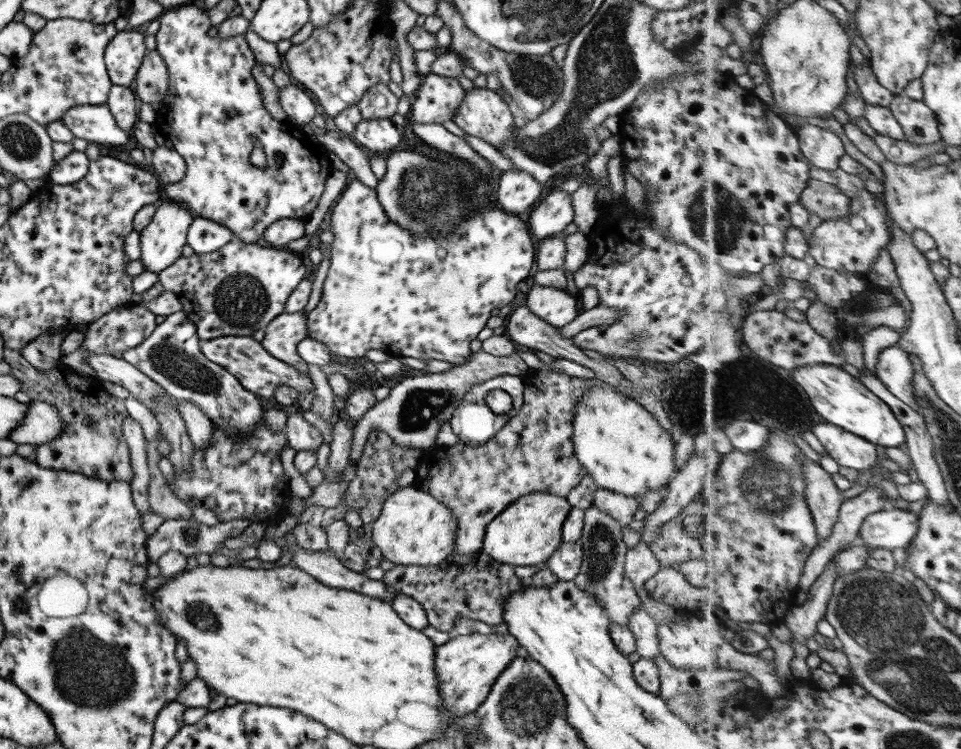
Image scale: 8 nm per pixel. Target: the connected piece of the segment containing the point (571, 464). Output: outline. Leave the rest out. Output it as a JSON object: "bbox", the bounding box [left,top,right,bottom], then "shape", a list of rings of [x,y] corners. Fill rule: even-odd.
{"bbox":[414,351,608,554],"shape":[[[542,351],[536,356],[543,367],[521,375],[525,384],[522,408],[494,438],[476,446],[462,441],[451,447],[434,446],[423,451],[414,468],[414,485],[452,510],[458,522],[454,539],[454,552],[458,554],[480,551],[488,523],[518,497],[532,492],[566,497],[587,475],[576,458],[572,440],[576,406],[590,385],[608,385],[608,382],[554,372],[554,361],[558,358]]]}

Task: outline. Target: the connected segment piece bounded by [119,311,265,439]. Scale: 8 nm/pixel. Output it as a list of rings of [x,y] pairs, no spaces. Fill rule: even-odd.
[[[184,311],[169,314],[166,319],[157,324],[157,328],[150,334],[147,340],[144,340],[139,346],[132,347],[119,354],[126,362],[133,364],[140,372],[150,376],[154,382],[160,384],[172,398],[178,401],[188,401],[196,405],[208,415],[213,426],[222,427],[224,431],[232,431],[232,435],[246,439],[250,433],[254,432],[254,425],[258,419],[262,419],[264,409],[256,396],[250,390],[246,390],[234,374],[230,374],[226,368],[210,362],[199,348],[200,339],[198,339],[194,322],[190,320],[188,314]]]

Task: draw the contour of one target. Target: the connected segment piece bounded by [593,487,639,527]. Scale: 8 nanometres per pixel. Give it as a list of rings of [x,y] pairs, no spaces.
[[[598,487],[596,493],[594,493],[593,504],[600,511],[614,517],[624,527],[628,526],[634,519],[634,513],[636,513],[639,507],[639,500],[630,498],[622,493]]]

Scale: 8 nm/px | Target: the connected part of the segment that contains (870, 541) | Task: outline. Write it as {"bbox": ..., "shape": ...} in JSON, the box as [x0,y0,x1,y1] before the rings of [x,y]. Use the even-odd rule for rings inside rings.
{"bbox":[860,508,921,550],"shape":[[[888,508],[871,514],[862,527],[860,539],[871,550],[898,550],[911,546],[921,531],[921,516],[908,509]]]}

